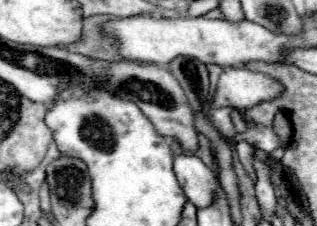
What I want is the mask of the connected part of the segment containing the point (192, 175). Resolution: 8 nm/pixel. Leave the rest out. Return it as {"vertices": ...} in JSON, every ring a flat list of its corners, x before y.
{"vertices":[[180,153,174,157,174,173,186,197,196,207,208,207,212,203,212,195,216,189,214,173,202,163,202,159,192,153]]}

